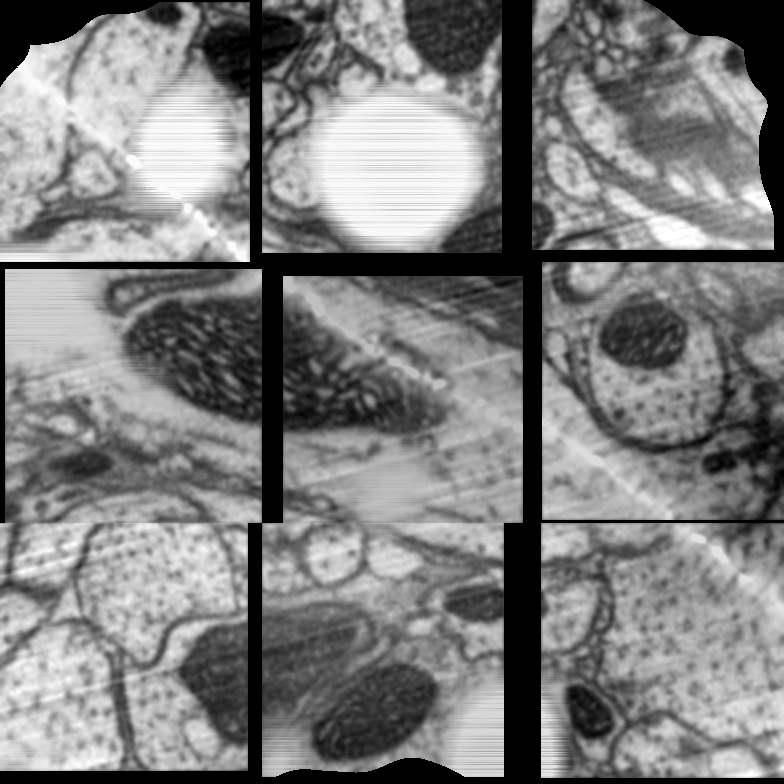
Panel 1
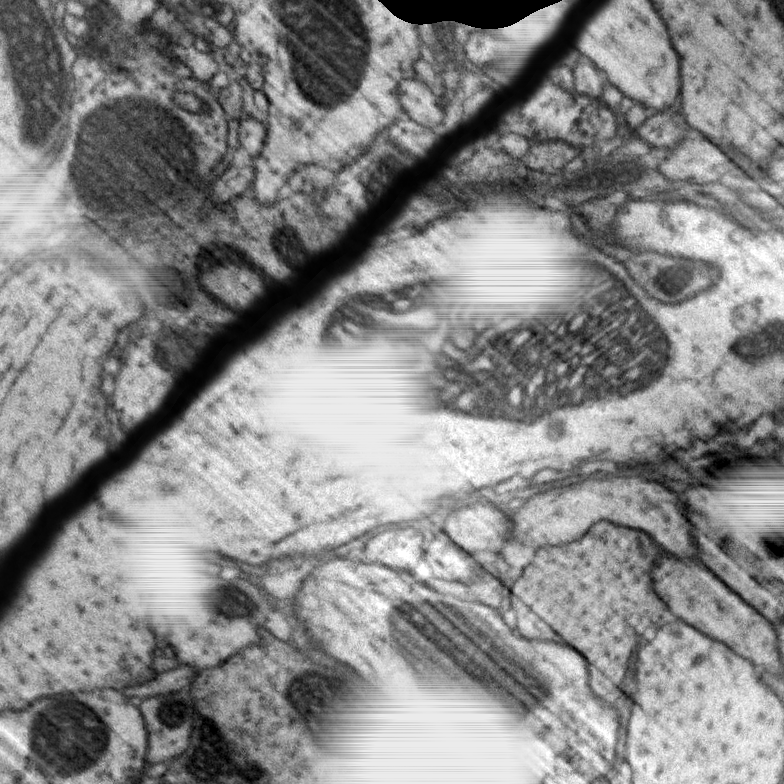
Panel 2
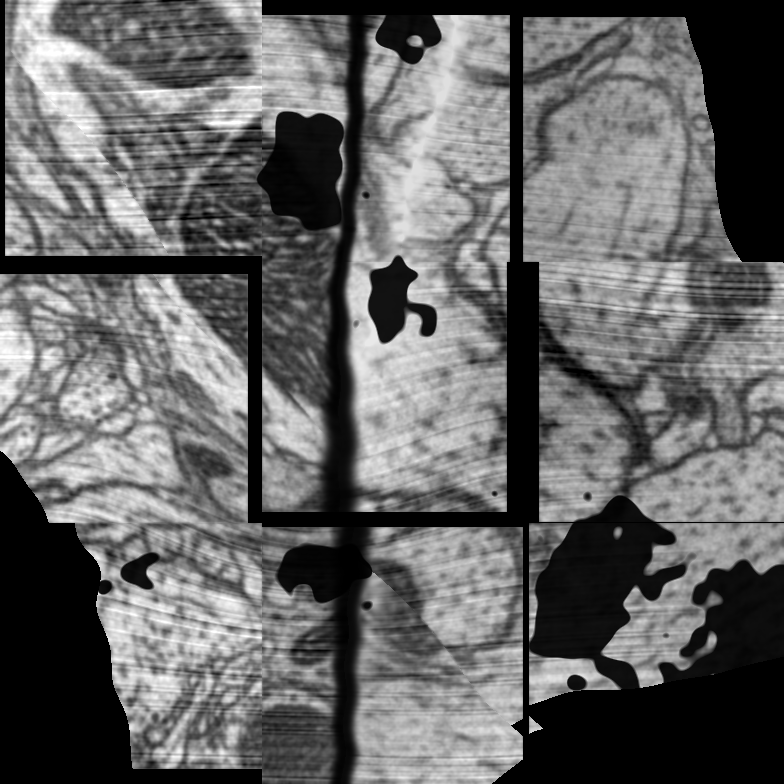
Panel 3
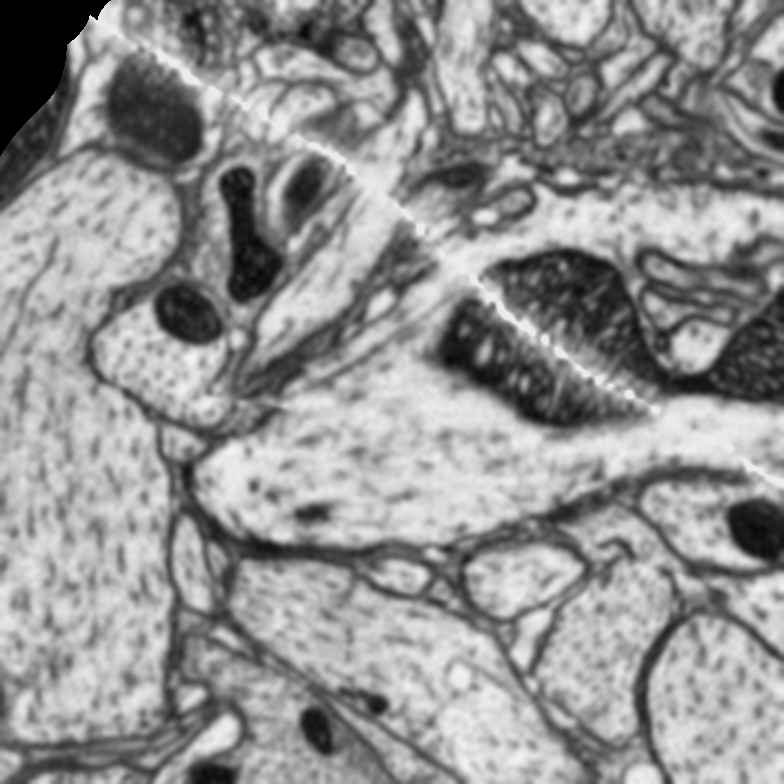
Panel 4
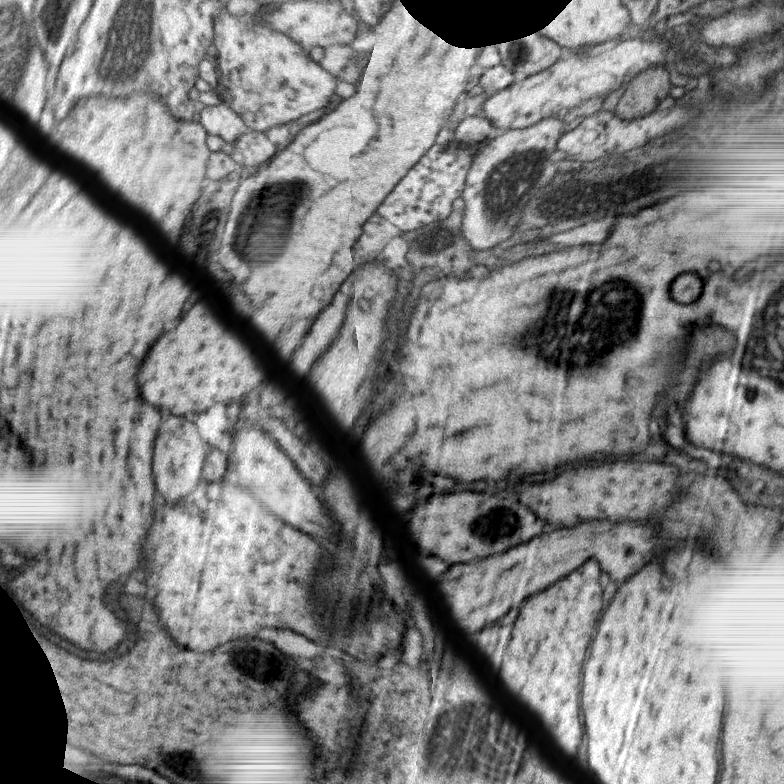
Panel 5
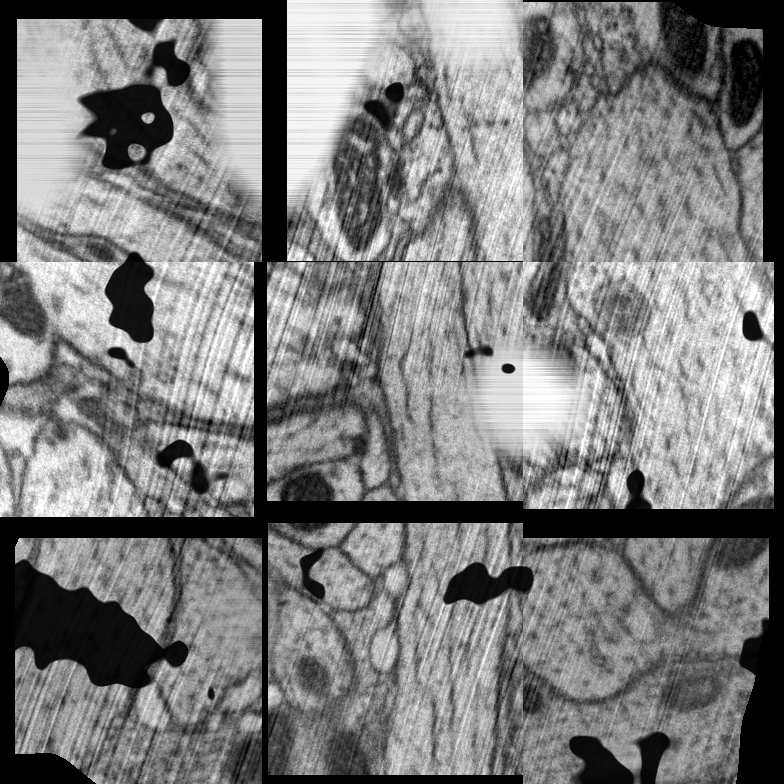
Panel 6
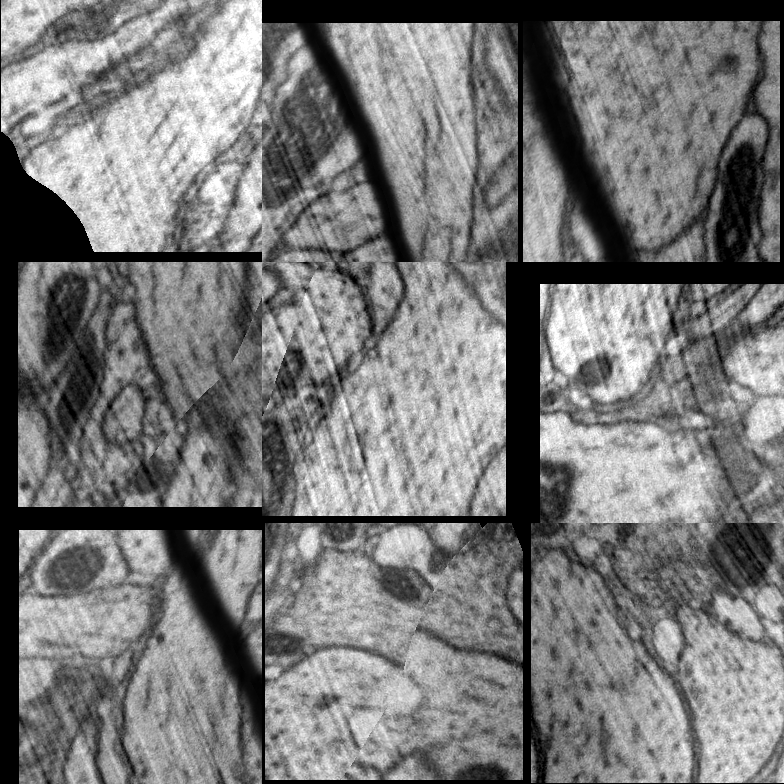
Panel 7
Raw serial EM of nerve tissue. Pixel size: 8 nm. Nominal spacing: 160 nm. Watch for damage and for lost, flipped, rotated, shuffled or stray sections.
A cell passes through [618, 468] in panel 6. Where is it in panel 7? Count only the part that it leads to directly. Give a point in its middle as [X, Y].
[384, 294]

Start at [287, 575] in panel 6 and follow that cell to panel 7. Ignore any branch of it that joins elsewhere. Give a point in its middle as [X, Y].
[342, 219]

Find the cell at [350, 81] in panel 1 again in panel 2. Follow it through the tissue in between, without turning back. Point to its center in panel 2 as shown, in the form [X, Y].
[418, 100]

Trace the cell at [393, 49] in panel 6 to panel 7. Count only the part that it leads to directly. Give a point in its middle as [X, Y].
[124, 420]

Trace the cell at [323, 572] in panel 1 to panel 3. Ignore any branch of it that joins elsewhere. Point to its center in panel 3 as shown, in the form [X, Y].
[471, 266]

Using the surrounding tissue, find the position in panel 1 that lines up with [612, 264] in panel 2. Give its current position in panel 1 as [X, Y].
[155, 278]

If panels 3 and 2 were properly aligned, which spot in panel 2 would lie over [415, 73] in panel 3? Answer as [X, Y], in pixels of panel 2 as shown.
[674, 567]

